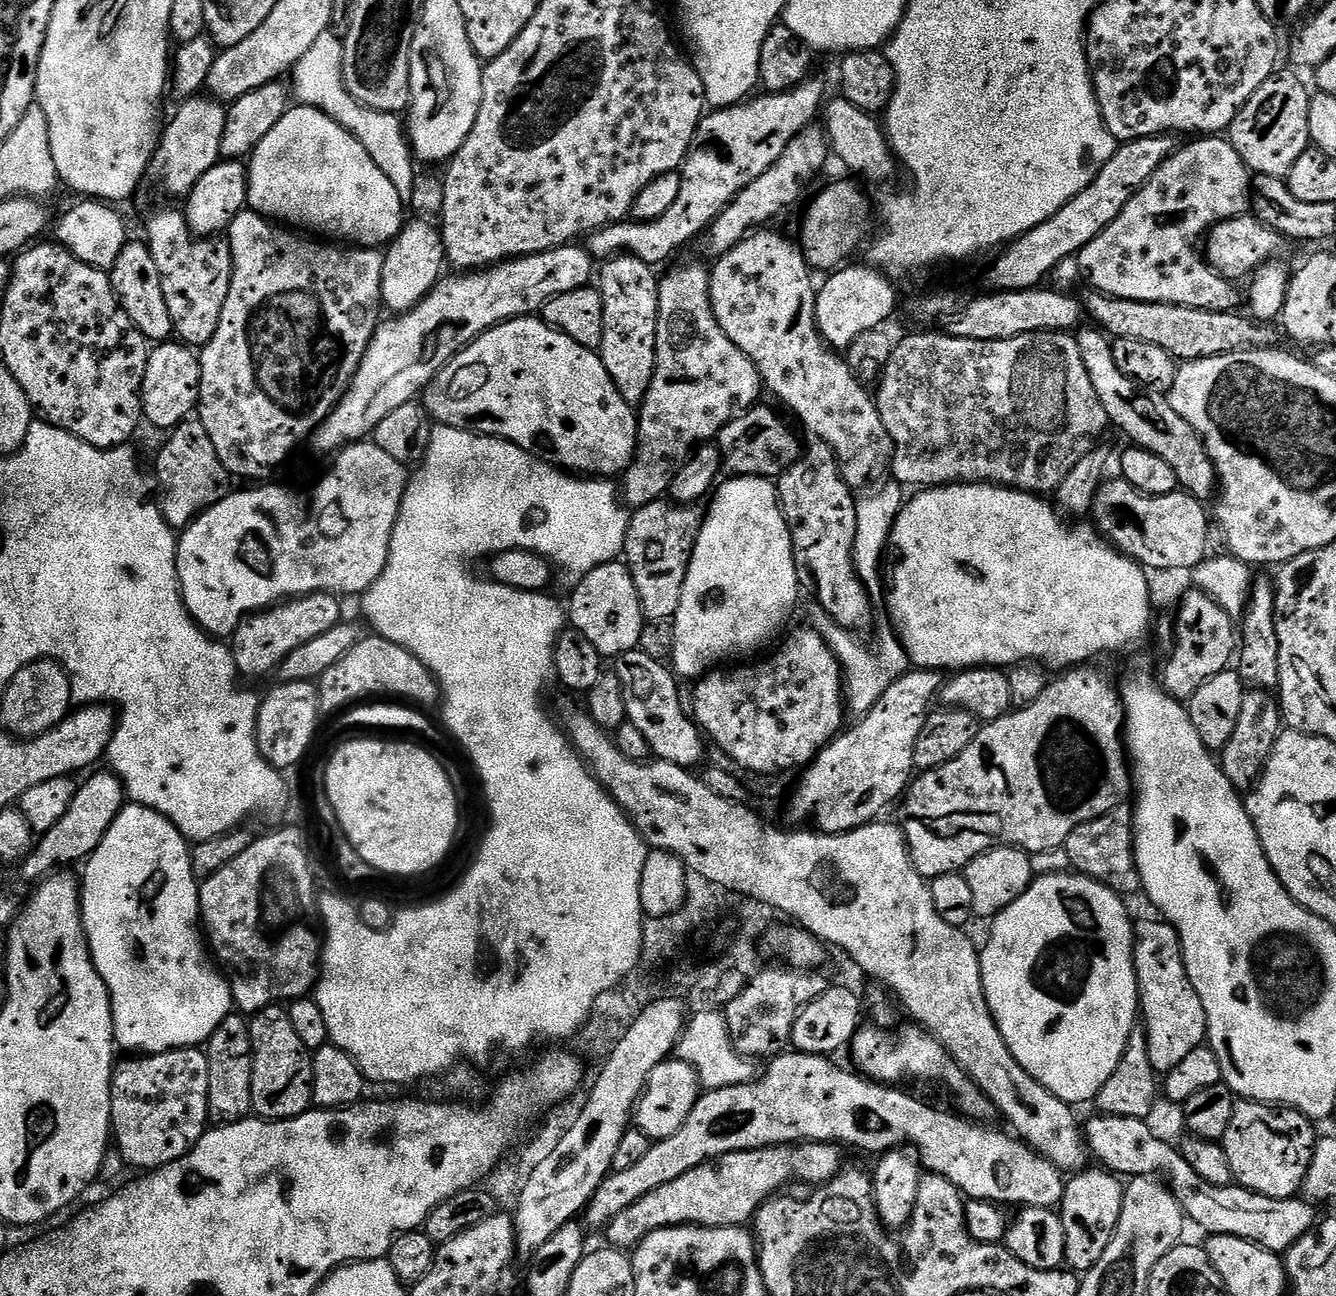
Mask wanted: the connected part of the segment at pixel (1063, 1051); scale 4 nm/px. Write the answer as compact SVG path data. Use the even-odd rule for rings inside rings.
M1060 872L1057 876L1037 875L1032 885L1024 891L1022 898L1018 898L1006 910L994 917L991 921L992 933L988 941L982 944L980 954L980 969L982 970L982 986L986 994L986 1002L992 1011L994 1022L1006 1042L1010 1046L1010 1054L1018 1058L1018 1062L1026 1071L1036 1079L1039 1084L1046 1086L1050 1094L1067 1104L1079 1106L1087 1102L1095 1101L1096 1095L1106 1086L1106 1078L1114 1074L1118 1062L1128 1045L1128 1039L1138 1024L1140 1012L1140 987L1136 977L1136 933L1134 931L1134 919L1128 913L1125 897L1120 896L1114 890L1102 886L1102 882L1092 880L1088 876Z

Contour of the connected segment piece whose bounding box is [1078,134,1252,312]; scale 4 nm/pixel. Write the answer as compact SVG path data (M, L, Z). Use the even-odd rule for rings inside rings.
M1212 134L1207 138L1196 138L1193 144L1177 147L1170 158L1166 158L1166 162L1162 162L1162 166L1158 166L1158 170L1154 170L1154 174L1146 182L1146 186L1142 186L1142 190L1138 190L1138 194L1134 194L1134 198L1130 198L1130 202L1126 202L1126 206L1122 210L1122 214L1118 214L1118 218L1114 218L1114 222L1110 222L1110 226L1106 226L1106 230L1102 230L1102 234L1098 234L1098 238L1094 238L1094 242L1090 242L1083 248L1078 257L1078 263L1086 281L1092 283L1091 287L1097 292L1114 296L1116 298L1130 298L1132 302L1170 302L1176 306L1194 306L1202 310L1218 310L1219 312L1237 311L1242 304L1242 292L1239 292L1237 285L1226 277L1215 272L1208 265L1207 259L1202 251L1202 241L1208 235L1208 229L1215 226L1218 222L1229 220L1235 216L1245 215L1249 211L1252 202L1252 176L1248 171L1248 167L1244 165L1244 160L1238 154L1238 150L1234 150L1234 146L1227 139L1221 138L1219 135Z

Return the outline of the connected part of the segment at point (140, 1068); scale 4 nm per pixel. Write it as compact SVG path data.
M193 1046L191 1048L175 1048L174 1050L170 1050L169 1052L153 1052L151 1054L140 1054L135 1058L128 1058L132 1060L124 1060L121 1059L119 1063L115 1065L114 1071L112 1073L112 1136L114 1137L114 1144L120 1147L120 1152L124 1155L124 1160L128 1164L133 1164L134 1167L140 1168L139 1170L151 1170L154 1168L161 1168L162 1166L166 1166L170 1162L174 1162L178 1158L182 1158L186 1153L192 1150L195 1144L202 1139L205 1134L206 1129L209 1127L209 1119L208 1119L208 1091L210 1090L210 1070L208 1069L208 1054L207 1051L201 1050L199 1047Z

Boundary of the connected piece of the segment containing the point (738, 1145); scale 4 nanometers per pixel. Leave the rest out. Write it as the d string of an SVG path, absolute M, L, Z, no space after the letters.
M785 1050L779 1056L771 1057L767 1061L768 1069L748 1083L705 1091L694 1110L690 1110L690 1118L686 1118L678 1134L670 1134L670 1138L655 1141L651 1150L636 1165L629 1166L621 1172L612 1172L602 1182L602 1186L586 1209L589 1222L594 1227L603 1229L611 1220L618 1218L618 1214L622 1214L626 1206L634 1206L638 1198L646 1198L650 1190L658 1190L658 1186L666 1186L666 1182L682 1178L686 1170L694 1170L707 1160L716 1160L728 1152L791 1146L797 1142L837 1146L853 1144L864 1152L876 1152L875 1154L883 1154L908 1145L916 1149L921 1165L931 1175L944 1176L950 1182L954 1182L954 1186L958 1186L958 1190L968 1200L988 1200L991 1204L1001 1206L1016 1204L1015 1206L1020 1208L1059 1209L1064 1200L1065 1173L1011 1131L999 1132L996 1128L988 1128L992 1126L987 1123L977 1122L955 1111L943 1112L942 1109L903 1092L903 1087L869 1080L855 1071L847 1072L846 1069L839 1068L834 1061L835 1059L826 1056Z

